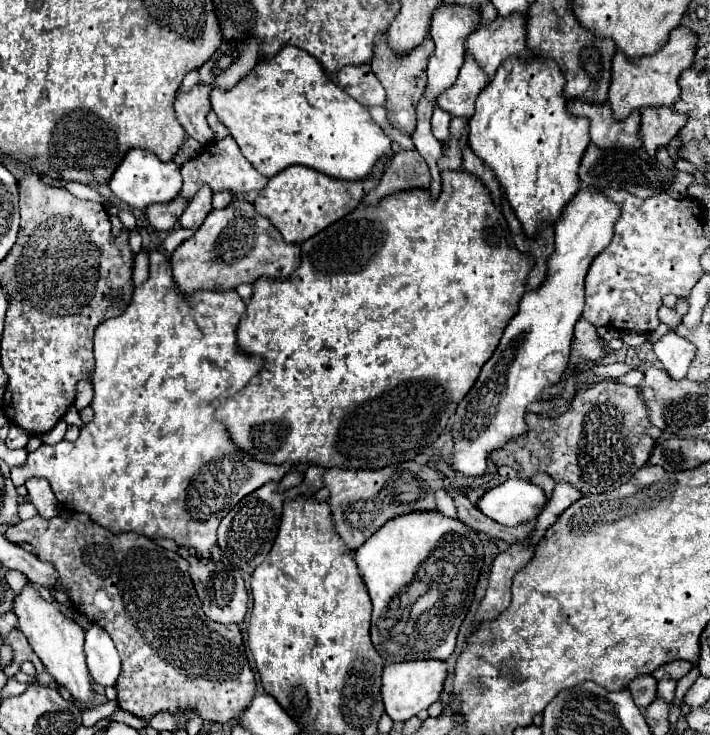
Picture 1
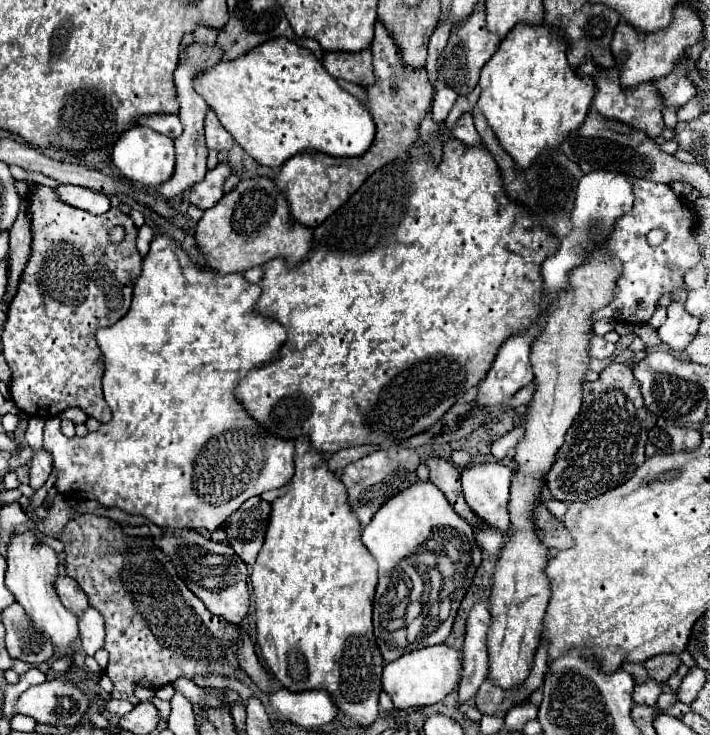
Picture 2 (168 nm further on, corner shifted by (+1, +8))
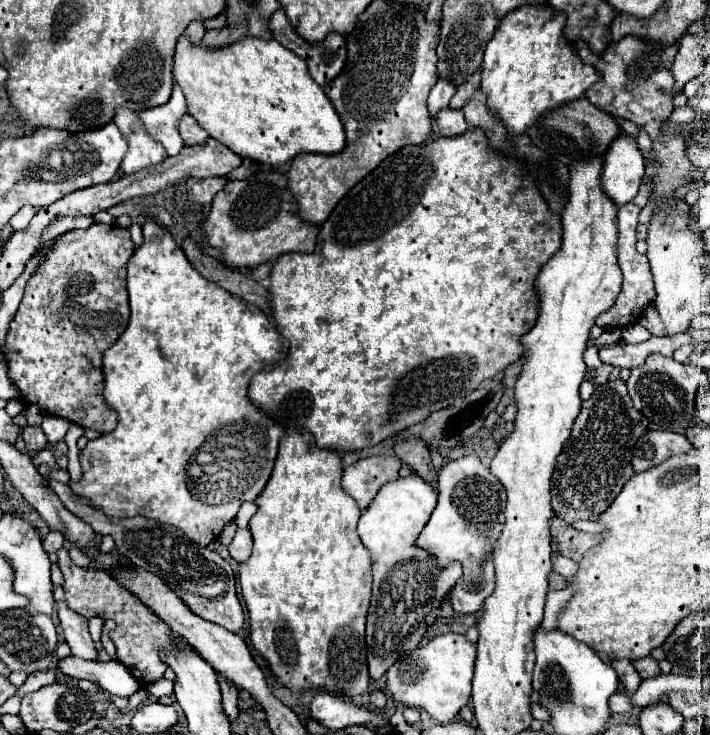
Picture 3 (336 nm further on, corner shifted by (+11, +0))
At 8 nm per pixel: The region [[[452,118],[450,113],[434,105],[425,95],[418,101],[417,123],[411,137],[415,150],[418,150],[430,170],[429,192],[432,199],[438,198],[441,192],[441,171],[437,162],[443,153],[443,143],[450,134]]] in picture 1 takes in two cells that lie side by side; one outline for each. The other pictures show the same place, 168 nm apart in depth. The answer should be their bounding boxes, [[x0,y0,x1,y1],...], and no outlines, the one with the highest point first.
[[411,95,443,199],[431,105,453,142]]

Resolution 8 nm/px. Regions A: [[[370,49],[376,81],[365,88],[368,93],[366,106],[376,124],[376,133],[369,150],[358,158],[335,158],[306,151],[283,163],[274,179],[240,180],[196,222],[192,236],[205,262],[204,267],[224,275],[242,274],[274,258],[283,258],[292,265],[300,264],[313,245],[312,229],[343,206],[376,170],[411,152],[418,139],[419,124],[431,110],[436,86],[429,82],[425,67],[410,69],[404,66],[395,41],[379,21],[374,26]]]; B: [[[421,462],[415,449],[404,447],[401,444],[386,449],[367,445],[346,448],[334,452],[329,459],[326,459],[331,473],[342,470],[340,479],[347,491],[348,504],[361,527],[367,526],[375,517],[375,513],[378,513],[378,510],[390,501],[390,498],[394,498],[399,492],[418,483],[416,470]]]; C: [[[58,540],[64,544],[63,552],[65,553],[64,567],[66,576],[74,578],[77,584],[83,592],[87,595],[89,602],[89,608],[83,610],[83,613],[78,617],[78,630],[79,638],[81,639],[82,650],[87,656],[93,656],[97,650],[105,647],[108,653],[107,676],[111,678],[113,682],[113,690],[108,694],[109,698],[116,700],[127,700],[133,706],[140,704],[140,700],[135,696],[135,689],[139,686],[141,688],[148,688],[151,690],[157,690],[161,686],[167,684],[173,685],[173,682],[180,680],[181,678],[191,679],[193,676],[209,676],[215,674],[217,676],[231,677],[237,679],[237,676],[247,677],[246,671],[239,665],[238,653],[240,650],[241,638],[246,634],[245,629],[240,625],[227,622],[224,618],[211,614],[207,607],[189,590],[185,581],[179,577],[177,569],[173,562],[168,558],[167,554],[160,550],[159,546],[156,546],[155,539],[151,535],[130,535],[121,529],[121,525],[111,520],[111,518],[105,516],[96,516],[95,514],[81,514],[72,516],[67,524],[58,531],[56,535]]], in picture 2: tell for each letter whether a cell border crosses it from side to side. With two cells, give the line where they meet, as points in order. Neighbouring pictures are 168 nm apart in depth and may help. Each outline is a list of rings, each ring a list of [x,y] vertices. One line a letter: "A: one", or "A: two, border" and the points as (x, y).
A: two, border (273, 179), (272, 182), (288, 204), (290, 216), (297, 223), (312, 228)
B: two, border (378, 448), (361, 457), (352, 459), (341, 469)
C: two, border (89, 607), (94, 607), (103, 618), (104, 646)

